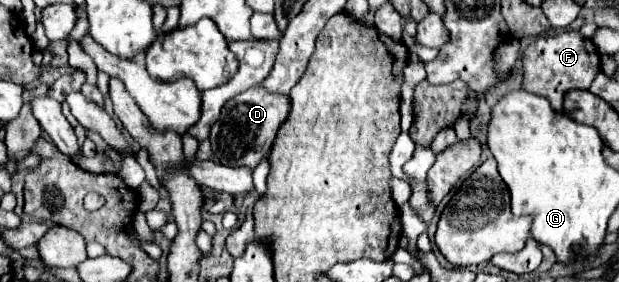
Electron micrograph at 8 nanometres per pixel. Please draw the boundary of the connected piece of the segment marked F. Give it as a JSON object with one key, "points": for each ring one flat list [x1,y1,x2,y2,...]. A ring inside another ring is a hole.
{"points":[[566,31,558,35,538,37,524,51,524,89,542,95,550,101,554,111,562,111,564,93,570,89,588,89,594,77,600,73,600,53,594,43,582,37,578,31],[594,53,594,65,592,65]]}

